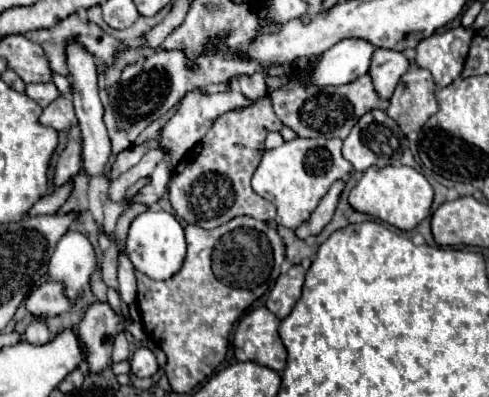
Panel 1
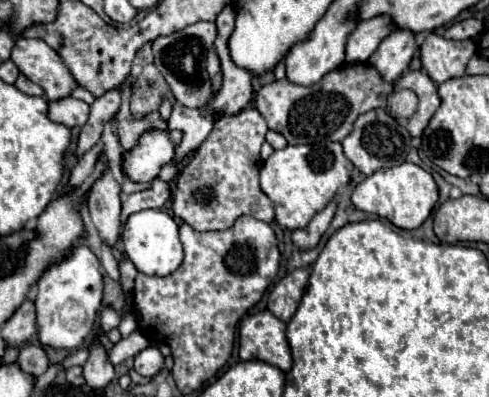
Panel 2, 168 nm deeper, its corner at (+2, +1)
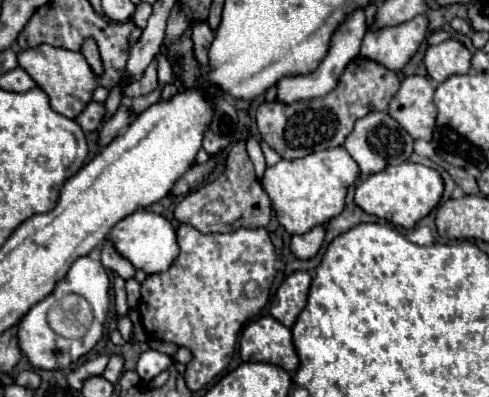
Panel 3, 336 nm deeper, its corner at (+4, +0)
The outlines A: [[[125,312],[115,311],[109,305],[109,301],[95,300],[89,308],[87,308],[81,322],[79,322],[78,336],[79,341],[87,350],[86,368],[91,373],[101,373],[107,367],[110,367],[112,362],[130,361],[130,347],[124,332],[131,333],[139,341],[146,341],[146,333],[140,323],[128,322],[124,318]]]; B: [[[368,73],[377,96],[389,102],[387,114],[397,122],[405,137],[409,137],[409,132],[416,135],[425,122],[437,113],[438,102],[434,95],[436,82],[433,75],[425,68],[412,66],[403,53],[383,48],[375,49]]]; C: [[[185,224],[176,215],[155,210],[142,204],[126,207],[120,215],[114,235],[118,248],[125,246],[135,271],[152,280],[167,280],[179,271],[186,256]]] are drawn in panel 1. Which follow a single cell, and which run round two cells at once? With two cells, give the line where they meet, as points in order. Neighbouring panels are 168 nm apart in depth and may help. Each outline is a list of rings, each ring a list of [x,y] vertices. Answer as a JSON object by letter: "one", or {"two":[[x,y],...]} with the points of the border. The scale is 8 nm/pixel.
{"A":{"two":[[123,333],[120,332],[113,339],[110,356],[112,361]]},"B":{"two":[[411,65],[398,79],[389,101]]},"C":{"two":[[149,208],[142,211],[129,224],[124,241],[125,245]]}}

